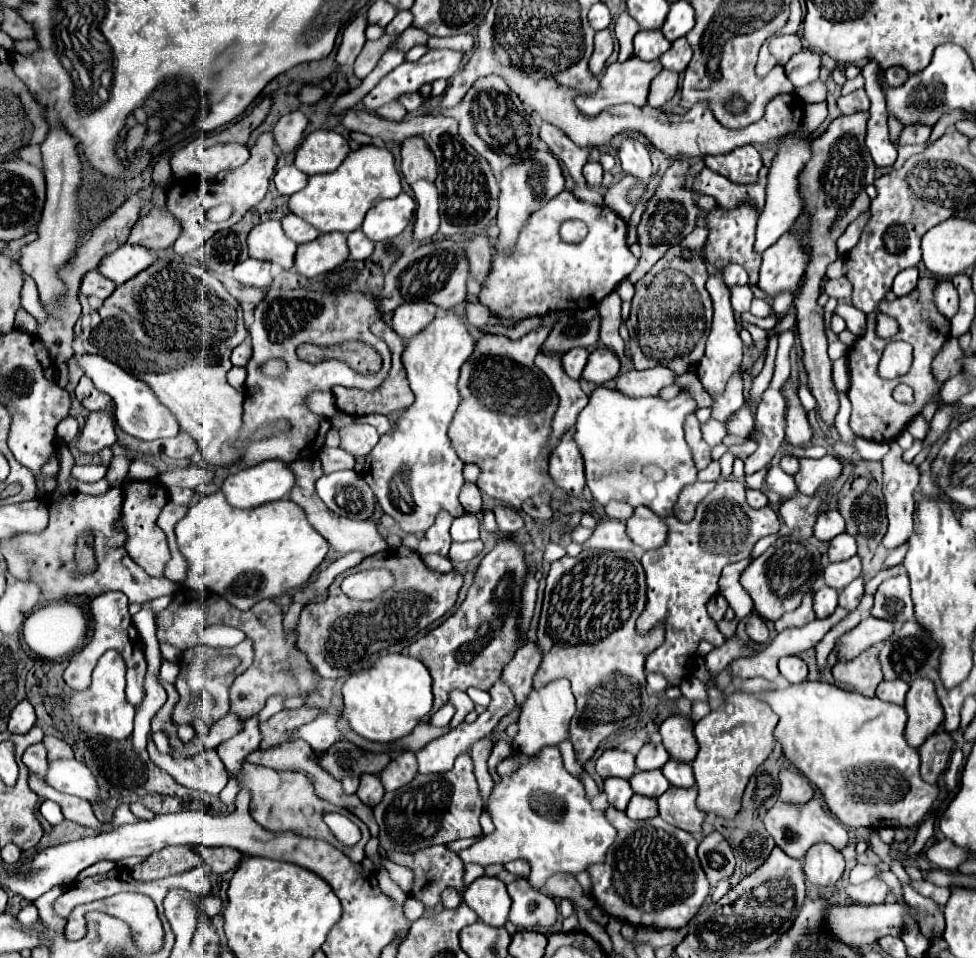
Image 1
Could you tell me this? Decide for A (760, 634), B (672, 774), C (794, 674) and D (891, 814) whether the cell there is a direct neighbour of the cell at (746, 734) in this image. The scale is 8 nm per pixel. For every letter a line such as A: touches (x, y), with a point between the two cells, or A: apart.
A: apart
B: touches (693, 773)
C: apart
D: touches (777, 720)

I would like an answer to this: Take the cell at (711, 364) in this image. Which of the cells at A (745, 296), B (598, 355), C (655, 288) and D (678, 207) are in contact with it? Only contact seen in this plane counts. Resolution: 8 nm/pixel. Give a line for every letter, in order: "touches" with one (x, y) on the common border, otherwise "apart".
A: touches (729, 299)
B: apart
C: touches (712, 316)
D: apart

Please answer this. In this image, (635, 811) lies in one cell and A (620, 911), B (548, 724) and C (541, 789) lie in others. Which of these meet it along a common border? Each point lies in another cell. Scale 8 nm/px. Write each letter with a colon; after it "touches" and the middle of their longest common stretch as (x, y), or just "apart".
A: touches (639, 819)
B: apart
C: apart

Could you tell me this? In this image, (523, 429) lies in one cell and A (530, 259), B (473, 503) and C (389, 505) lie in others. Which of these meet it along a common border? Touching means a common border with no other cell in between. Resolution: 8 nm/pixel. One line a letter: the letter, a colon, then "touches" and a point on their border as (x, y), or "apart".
A: touches (556, 311)
B: touches (478, 487)
C: touches (457, 407)

